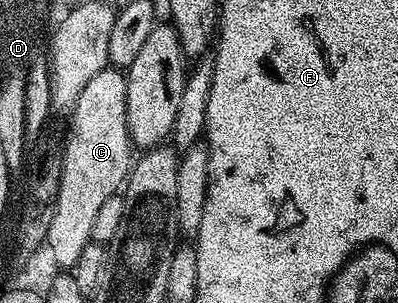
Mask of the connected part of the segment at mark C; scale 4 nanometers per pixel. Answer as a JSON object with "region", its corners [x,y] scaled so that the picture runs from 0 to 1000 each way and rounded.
{"region":[[[286,224],[241,238],[211,304],[201,304],[201,330],[191,330],[186,366],[173,376],[176,432],[161,442],[161,492],[151,512],[156,541],[156,591],[146,611],[146,657],[138,673],[138,706],[131,739],[121,739],[113,785],[123,792],[151,865],[173,865],[178,881],[201,858],[201,832],[226,802],[231,736],[241,726],[261,660],[289,650],[309,624],[332,545],[332,472],[322,409],[317,406],[317,251],[286,257]]]}

